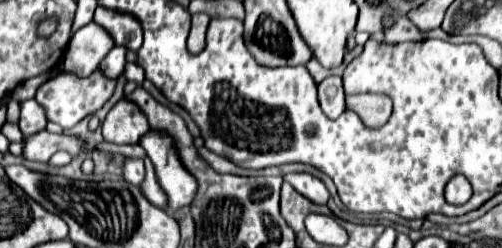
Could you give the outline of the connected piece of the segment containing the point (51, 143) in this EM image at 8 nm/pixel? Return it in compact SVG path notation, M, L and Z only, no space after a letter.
M39 131L31 137L25 137L23 141L25 141L23 157L29 161L41 161L41 163L47 163L51 155L61 149L69 151L73 157L83 149L83 143L77 137L69 137L65 133L55 135L49 131Z

